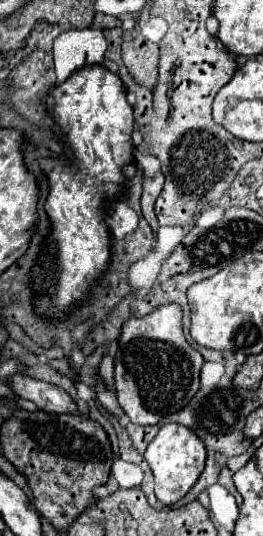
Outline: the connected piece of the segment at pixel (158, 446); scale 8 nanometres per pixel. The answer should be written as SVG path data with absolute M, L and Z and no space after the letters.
M164 424L160 432L154 436L154 440L148 444L144 458L154 472L156 498L162 504L170 506L180 498L184 498L186 492L196 484L200 472L204 470L206 452L204 452L204 442L190 428L182 424Z

